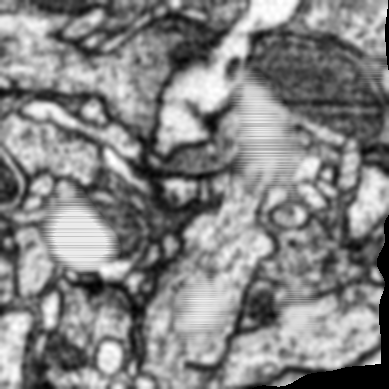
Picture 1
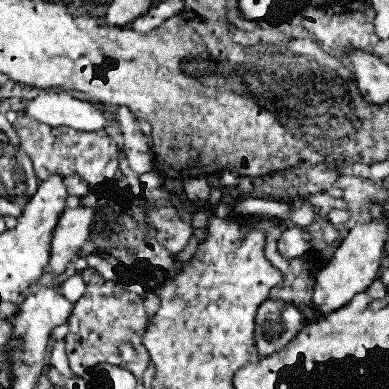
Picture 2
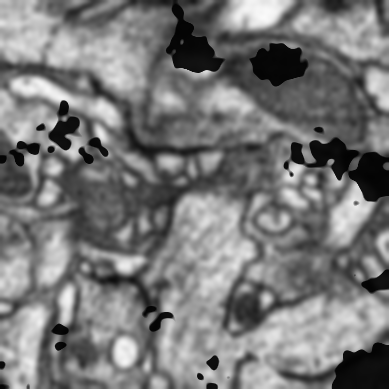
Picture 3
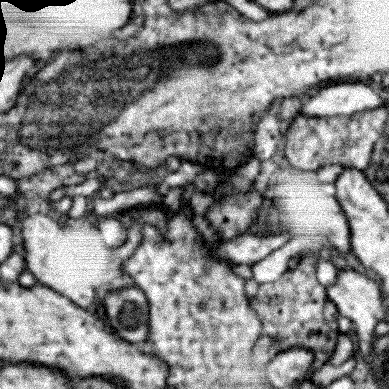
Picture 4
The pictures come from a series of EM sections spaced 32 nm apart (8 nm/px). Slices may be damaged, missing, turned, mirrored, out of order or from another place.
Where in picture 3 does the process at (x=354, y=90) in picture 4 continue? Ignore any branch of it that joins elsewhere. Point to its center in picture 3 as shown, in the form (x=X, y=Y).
(x=27, y=86)

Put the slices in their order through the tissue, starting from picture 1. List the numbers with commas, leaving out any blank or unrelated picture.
1, 3, 2, 4

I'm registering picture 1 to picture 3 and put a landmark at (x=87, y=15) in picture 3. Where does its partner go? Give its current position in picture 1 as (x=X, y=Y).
(x=98, y=40)

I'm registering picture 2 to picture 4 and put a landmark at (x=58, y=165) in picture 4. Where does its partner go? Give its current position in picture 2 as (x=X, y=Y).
(x=344, y=176)

